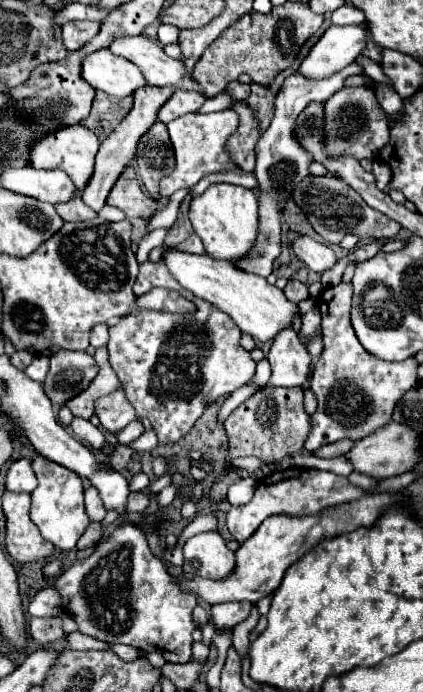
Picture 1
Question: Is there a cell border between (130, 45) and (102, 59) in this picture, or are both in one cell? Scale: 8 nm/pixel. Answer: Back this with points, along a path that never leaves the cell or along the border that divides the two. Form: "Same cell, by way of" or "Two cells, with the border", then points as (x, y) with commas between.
Two cells, with the border (108, 48), (113, 54), (133, 62), (141, 70), (148, 83)

